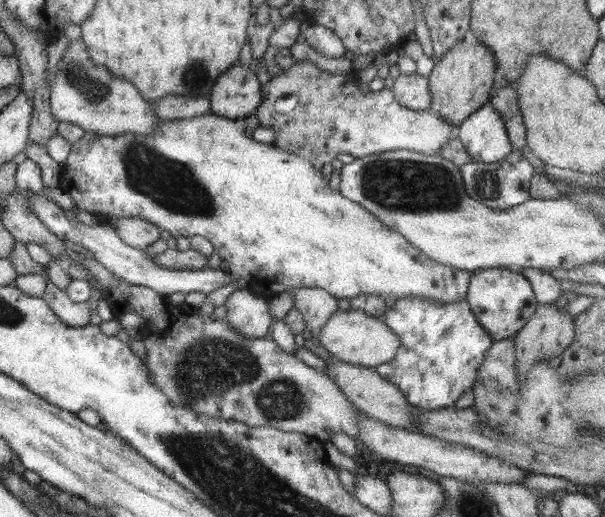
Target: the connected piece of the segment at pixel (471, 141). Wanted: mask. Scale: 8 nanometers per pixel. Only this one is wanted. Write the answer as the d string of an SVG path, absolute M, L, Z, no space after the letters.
M490 102L466 117L456 128L456 136L474 162L500 162L512 151L504 121Z

